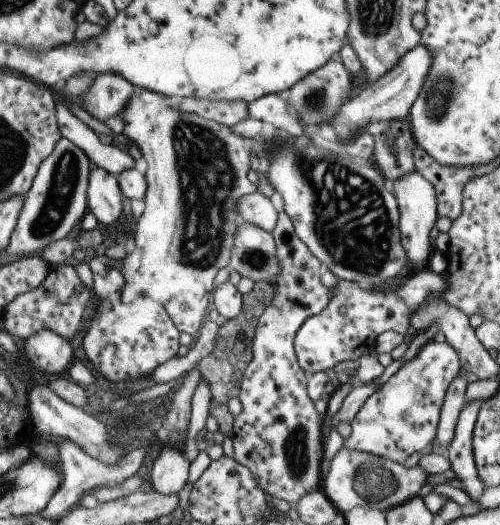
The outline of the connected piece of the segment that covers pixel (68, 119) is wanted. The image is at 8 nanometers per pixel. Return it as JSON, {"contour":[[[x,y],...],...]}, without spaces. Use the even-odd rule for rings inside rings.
{"contour":[[[56,103],[55,116],[60,136],[73,143],[87,157],[91,167],[117,177],[123,171],[139,166],[117,147],[100,143],[97,134],[76,119],[65,104]]]}

